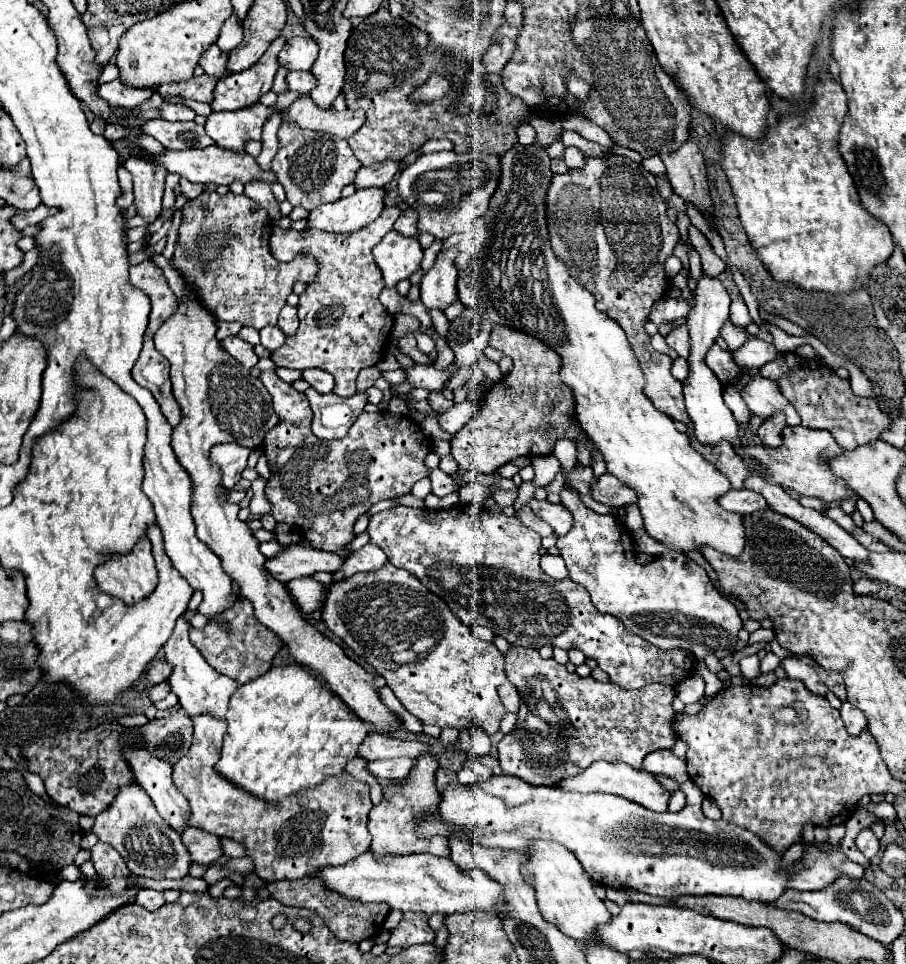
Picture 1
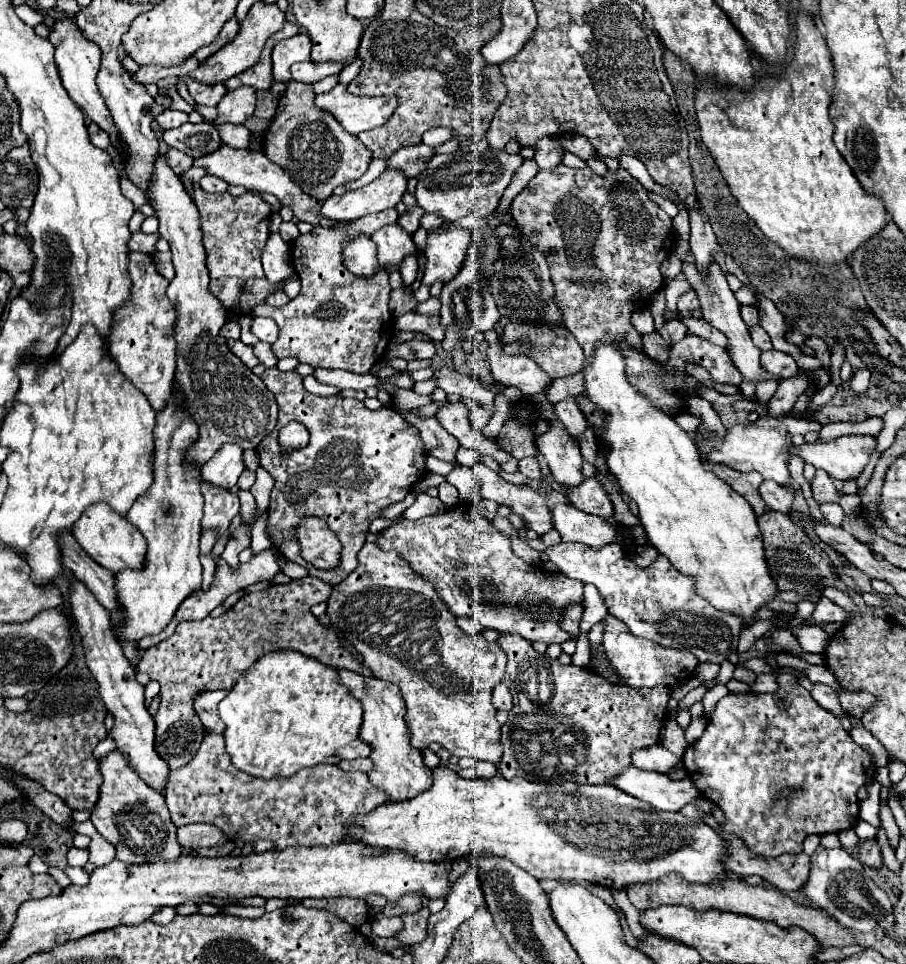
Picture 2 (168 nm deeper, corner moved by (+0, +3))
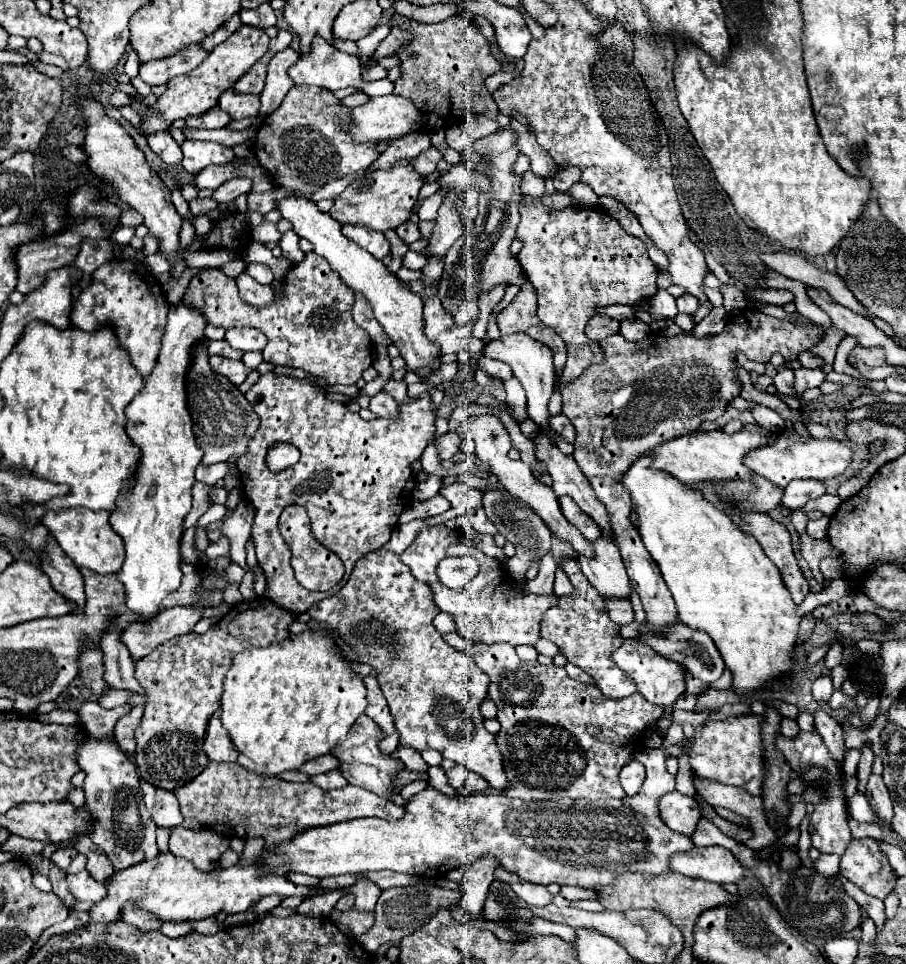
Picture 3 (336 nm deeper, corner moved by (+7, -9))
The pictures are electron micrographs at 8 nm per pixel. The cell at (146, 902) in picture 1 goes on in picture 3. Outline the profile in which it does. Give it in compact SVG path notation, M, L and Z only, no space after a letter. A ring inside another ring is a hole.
M127 902L123 907L121 918L141 930L159 930L161 928L161 922L157 918L130 902Z

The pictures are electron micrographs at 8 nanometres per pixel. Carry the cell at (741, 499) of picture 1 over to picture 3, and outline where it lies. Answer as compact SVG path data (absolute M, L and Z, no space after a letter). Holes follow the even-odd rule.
M793 480L785 488L785 496L781 504L795 510L795 508L803 508L809 500L815 500L823 494L825 494L825 484L819 480Z

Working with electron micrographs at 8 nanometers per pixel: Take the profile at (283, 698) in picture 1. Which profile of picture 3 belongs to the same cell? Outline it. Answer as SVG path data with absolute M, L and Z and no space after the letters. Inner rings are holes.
M307 628L301 634L269 644L265 648L251 648L241 652L229 672L225 674L225 690L221 696L221 724L239 748L237 762L257 774L277 776L287 770L297 770L307 760L329 754L341 740L345 740L353 722L365 712L365 682L351 668L343 652L327 630Z

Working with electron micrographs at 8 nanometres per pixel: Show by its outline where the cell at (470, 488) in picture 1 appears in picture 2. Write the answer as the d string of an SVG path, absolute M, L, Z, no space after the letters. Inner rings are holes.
M476 464L474 470L478 474L478 492L482 500L494 500L510 506L510 510L518 514L536 534L546 534L552 530L550 510L538 492L534 492L530 486L516 486L502 480L484 464Z

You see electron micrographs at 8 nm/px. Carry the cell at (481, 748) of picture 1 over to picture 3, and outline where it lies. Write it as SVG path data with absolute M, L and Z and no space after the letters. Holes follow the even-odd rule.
M455 764L455 766L447 772L447 782L449 782L455 790L459 790L459 788L463 788L463 784L465 784L465 776L467 776L468 773L469 771L465 766Z

